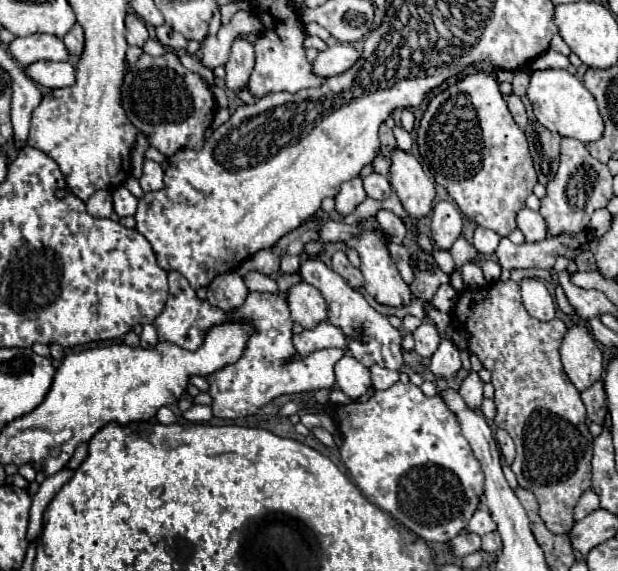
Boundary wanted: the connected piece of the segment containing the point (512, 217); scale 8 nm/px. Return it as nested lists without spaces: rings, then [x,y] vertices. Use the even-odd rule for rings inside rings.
[[[478,72],[440,92],[422,116],[418,148],[436,184],[448,190],[462,214],[500,236],[516,230],[516,216],[538,180],[526,136],[512,120],[494,76]]]

